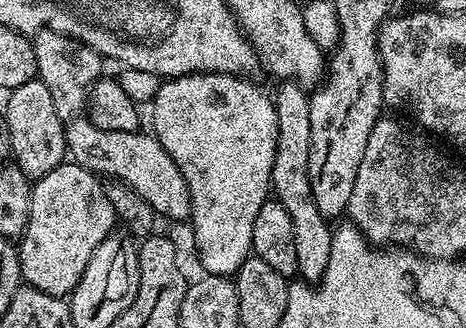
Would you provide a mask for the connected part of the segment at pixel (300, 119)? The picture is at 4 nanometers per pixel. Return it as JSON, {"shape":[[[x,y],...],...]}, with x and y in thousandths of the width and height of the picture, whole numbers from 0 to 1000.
{"shape":[[[607,247],[597,277],[586,277],[588,326],[597,354],[597,451],[584,512],[584,591],[618,634],[627,668],[627,707],[635,720],[635,793],[639,835],[657,866],[691,857],[712,780],[712,744],[721,723],[708,704],[710,680],[687,652],[687,634],[670,604],[670,561],[661,549],[661,451],[665,448],[665,287],[639,253]]]}

